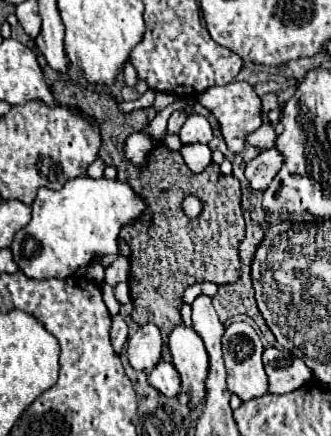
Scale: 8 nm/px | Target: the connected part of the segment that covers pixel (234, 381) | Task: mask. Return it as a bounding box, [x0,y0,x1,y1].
[222,322,268,402]

